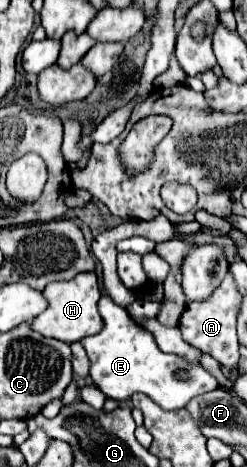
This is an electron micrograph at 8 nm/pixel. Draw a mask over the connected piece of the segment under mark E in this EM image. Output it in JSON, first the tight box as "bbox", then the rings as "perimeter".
{"bbox":[80,295,218,411],"perimeter":[[[102,295],[98,301],[98,311],[104,321],[102,331],[80,343],[90,359],[90,377],[106,397],[126,401],[134,393],[144,393],[162,409],[172,411],[186,407],[186,403],[198,395],[218,389],[218,381],[204,367],[192,367],[184,359],[160,351],[152,333],[140,327],[128,311],[118,307],[108,295]]]}

